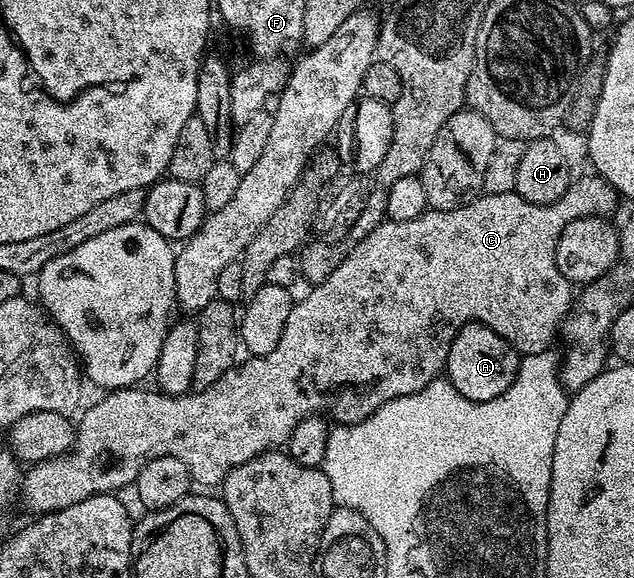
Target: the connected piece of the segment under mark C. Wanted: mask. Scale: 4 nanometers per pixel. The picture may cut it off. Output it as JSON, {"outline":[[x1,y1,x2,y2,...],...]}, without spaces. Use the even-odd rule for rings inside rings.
{"outline":[[591,176,592,178,580,178,568,183,568,191,563,194,556,202,551,202,545,206,530,204,522,200,515,192,510,194,485,194,475,198,470,204,459,206,453,210,434,210,427,209,419,214,414,220,402,220,394,222,385,220,378,224,378,228,367,231,363,235,364,239,357,244,353,250,349,249,344,255,342,264,326,276,326,280,315,283,312,290,304,299,297,301,292,307,290,316,286,316,286,328,282,328,282,340,274,348,274,352,257,354,249,357,249,362,241,361,239,365,231,370,227,370,214,384,210,384,205,390,192,390,186,394,162,394,159,389,140,390,139,385,127,387,123,390,109,390,100,398,84,415,80,422,75,423,76,443,72,449,67,450,65,454,55,454,53,458,46,458,41,462,31,463,22,474,22,502,30,509,36,510,37,515,51,514,54,510,70,508,70,504,78,504,78,500,86,500,92,494,110,494,121,490,124,486,133,485,140,469,150,461,151,458,160,458,162,456,174,456,186,464,192,481,200,488,216,488,223,483,229,470,233,470,238,464,246,464,246,460,252,460,265,454,266,451,273,448,280,448,288,441,288,437,298,428,298,424,303,418,310,418,316,415,330,415,331,421,336,424,351,424,361,422,370,417,382,404,386,404,395,398,410,396,426,384,430,384,434,379,441,377,442,371,448,365,450,356,450,344,454,344,454,336,466,325,467,322,480,322,483,326,489,326,502,340,506,340,514,347,516,353,523,356,526,354,537,354,543,350,549,349,553,345,552,341,557,341,558,327,563,323,568,311,574,305,574,286,567,282,556,273,556,245,558,236,562,236,562,228,570,224,570,220,579,218,603,218,612,216,616,210,616,201,618,195,616,190,605,178]]}

